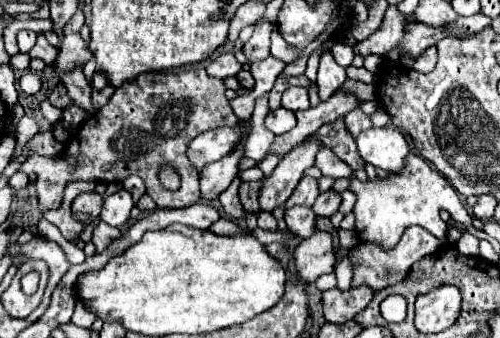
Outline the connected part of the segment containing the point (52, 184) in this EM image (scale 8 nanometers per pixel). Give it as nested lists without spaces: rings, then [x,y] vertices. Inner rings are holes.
[[[202,66],[176,68],[156,74],[140,74],[134,80],[124,82],[110,98],[110,102],[100,108],[96,114],[86,118],[78,130],[74,142],[58,154],[58,158],[30,156],[22,164],[22,172],[36,174],[36,190],[40,210],[58,208],[66,184],[76,180],[94,180],[94,182],[122,182],[126,176],[140,176],[146,184],[146,194],[160,208],[186,208],[200,200],[198,192],[198,172],[188,162],[186,150],[188,144],[202,132],[236,124],[236,114],[230,108],[230,102],[224,96],[224,82],[220,78],[210,78],[204,74]],[[162,162],[176,166],[182,186],[176,192],[168,192],[160,186],[158,168]]]

